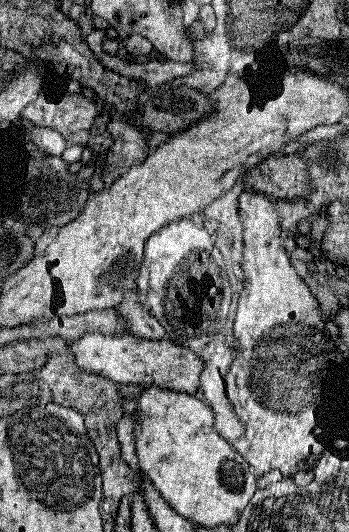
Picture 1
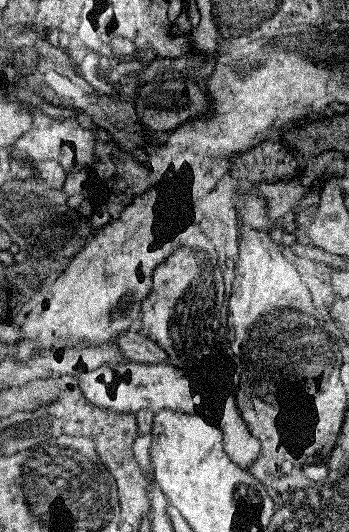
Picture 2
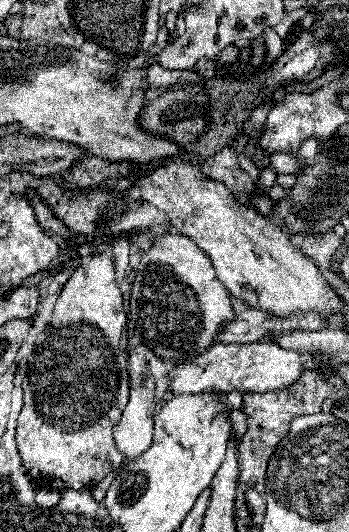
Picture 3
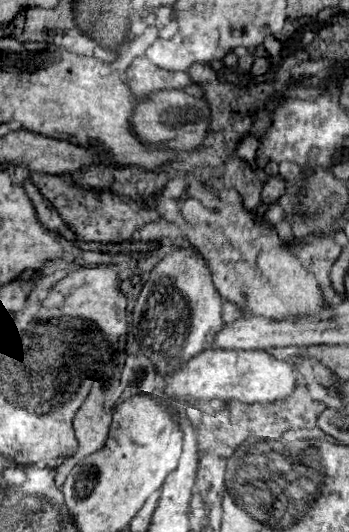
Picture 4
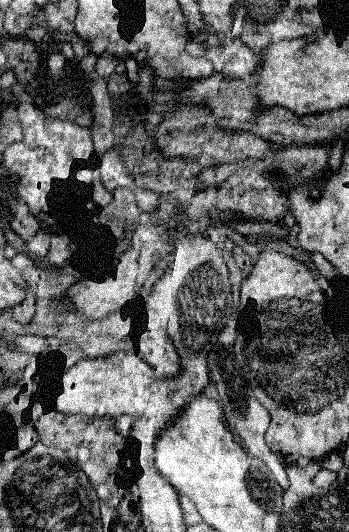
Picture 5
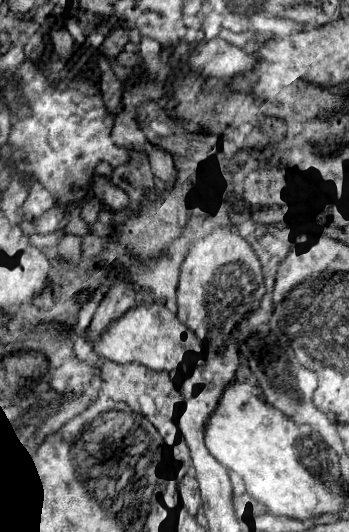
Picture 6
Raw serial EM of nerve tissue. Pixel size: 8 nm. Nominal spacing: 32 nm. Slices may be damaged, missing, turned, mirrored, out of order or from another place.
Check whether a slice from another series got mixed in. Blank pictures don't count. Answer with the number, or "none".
none

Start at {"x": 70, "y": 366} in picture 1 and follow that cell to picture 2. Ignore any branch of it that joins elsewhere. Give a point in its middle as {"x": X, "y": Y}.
{"x": 113, "y": 433}

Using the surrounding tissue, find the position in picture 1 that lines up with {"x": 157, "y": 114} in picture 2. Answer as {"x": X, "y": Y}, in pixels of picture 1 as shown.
{"x": 168, "y": 116}

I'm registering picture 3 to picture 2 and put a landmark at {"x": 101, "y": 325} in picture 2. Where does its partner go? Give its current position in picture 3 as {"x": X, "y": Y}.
{"x": 272, "y": 306}

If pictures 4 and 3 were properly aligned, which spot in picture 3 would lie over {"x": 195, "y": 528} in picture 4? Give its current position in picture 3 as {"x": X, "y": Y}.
{"x": 241, "y": 529}

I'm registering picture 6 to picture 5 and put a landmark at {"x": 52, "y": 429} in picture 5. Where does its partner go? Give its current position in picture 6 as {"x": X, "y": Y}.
{"x": 114, "y": 383}

